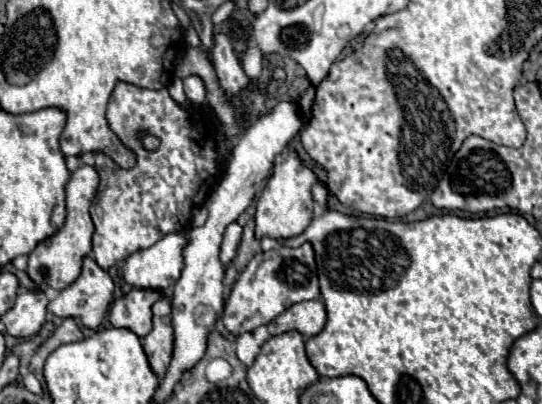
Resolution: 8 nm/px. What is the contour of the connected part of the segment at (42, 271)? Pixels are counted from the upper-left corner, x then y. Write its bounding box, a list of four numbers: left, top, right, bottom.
[28,165,98,291]

